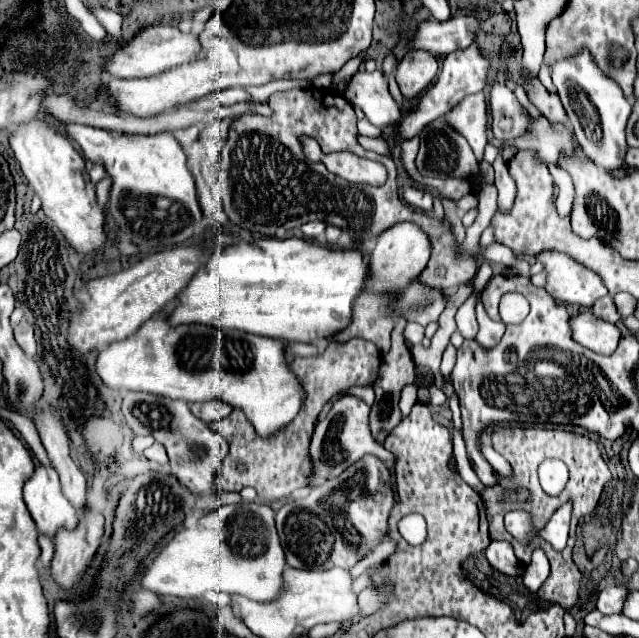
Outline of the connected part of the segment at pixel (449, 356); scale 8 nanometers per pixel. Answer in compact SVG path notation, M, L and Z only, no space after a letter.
M449 343L447 345L447 349L445 349L445 353L443 353L443 361L441 361L441 375L443 375L443 379L449 383L449 377L445 377L445 369L451 369L453 365L455 365L455 353L457 353L457 349Z

